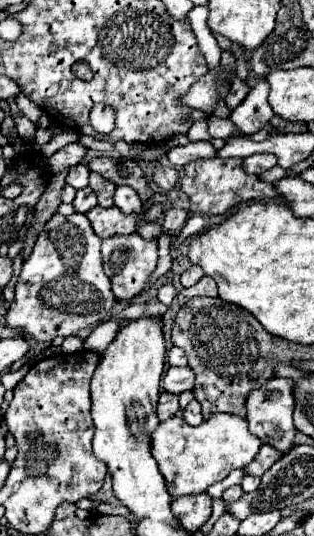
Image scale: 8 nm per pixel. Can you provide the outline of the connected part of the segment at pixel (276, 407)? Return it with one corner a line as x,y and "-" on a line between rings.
272,378
264,382
262,388
250,392
250,398
246,400
246,410
248,410
248,428
254,436
260,438
262,444
270,444
282,454
294,448
294,436
296,436
296,428
292,422
294,382
290,378

